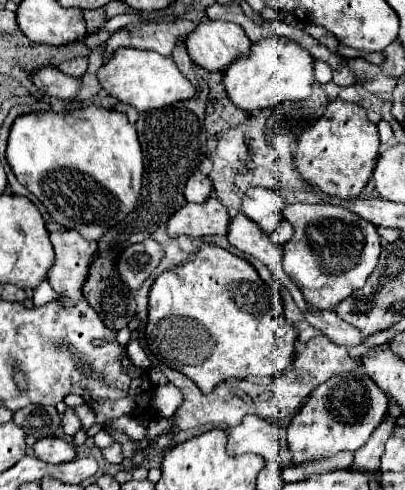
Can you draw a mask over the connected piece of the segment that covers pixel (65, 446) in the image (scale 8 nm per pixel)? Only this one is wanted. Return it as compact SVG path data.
M42 438L36 442L34 456L48 464L62 464L62 462L72 462L76 460L76 450L72 444L60 440L60 438Z

